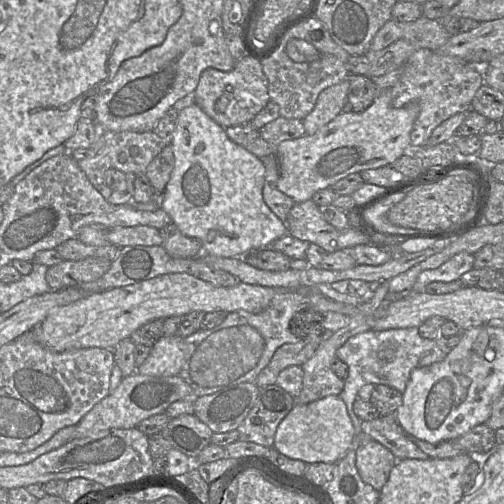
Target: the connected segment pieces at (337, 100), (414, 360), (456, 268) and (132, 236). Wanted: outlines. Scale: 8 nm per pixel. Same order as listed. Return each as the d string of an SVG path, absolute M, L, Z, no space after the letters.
M346 78L319 94L313 110L302 120L307 135L316 133L342 112L348 89L349 81Z
M417 327L368 330L349 338L337 351L336 357L348 366L348 377L339 397L344 401L356 435L362 433L362 420L355 415L353 404L360 388L366 384L387 385L404 393L412 370L440 362L446 354L434 340L419 335Z
M461 252L454 255L448 261L436 269L422 271L412 288L414 293L424 293L425 288L432 282L451 282L461 278L467 271L473 268L474 254Z
M149 226L110 228L106 237L110 244L119 248L162 245L160 230Z

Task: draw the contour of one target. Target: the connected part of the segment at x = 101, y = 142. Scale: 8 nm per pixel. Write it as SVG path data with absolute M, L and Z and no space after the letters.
M172 107L150 131L99 132L96 140L88 149L87 157L77 161L78 166L94 187L105 183L106 171L109 169L117 169L124 174L144 174L150 162L164 147L170 145L177 124L177 116L178 111Z

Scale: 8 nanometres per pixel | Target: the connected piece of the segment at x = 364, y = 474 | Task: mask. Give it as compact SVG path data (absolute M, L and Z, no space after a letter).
M370 440L354 445L355 465L361 479L377 491L381 491L397 462L394 455L379 442Z

